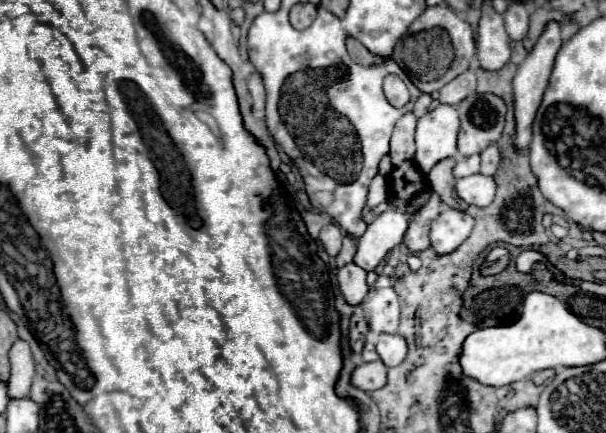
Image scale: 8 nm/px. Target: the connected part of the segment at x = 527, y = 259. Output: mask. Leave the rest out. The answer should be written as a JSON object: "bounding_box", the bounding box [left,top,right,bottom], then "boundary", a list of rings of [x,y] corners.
{"bounding_box":[516,249,553,275],"boundary":[[[528,249],[528,251],[522,251],[522,253],[520,253],[520,257],[516,259],[516,267],[518,267],[518,271],[520,271],[520,273],[532,275],[532,273],[534,273],[534,265],[536,265],[538,262],[545,263],[549,269],[553,267],[548,263],[544,255],[538,253],[538,251],[530,251],[530,249]]]}

